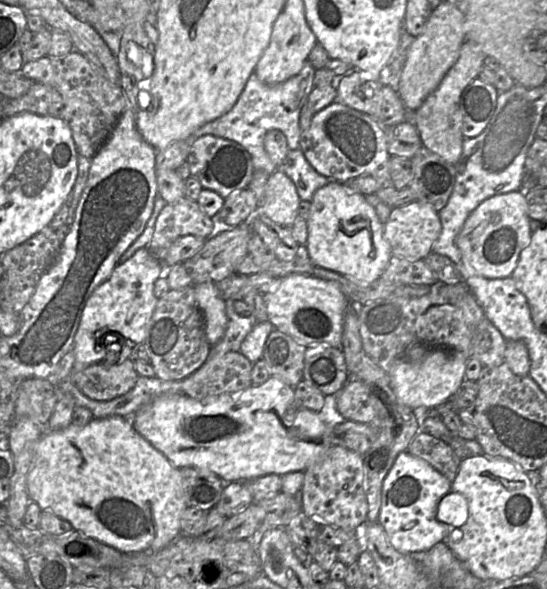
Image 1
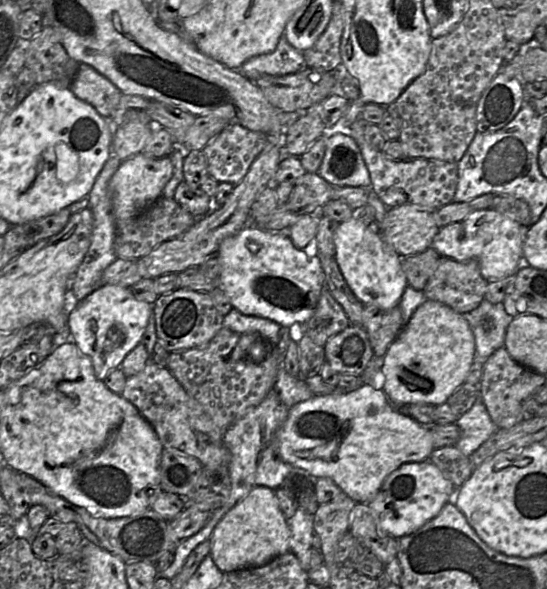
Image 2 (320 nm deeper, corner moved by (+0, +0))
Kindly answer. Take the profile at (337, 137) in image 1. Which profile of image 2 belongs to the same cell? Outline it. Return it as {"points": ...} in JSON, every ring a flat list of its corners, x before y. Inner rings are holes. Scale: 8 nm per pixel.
{"points":[[359,118,350,126,350,136,358,144,371,178,371,189,388,207,418,205,426,210,438,210,453,201,458,184,458,164,438,159,396,160,375,149,365,138,366,120]]}

